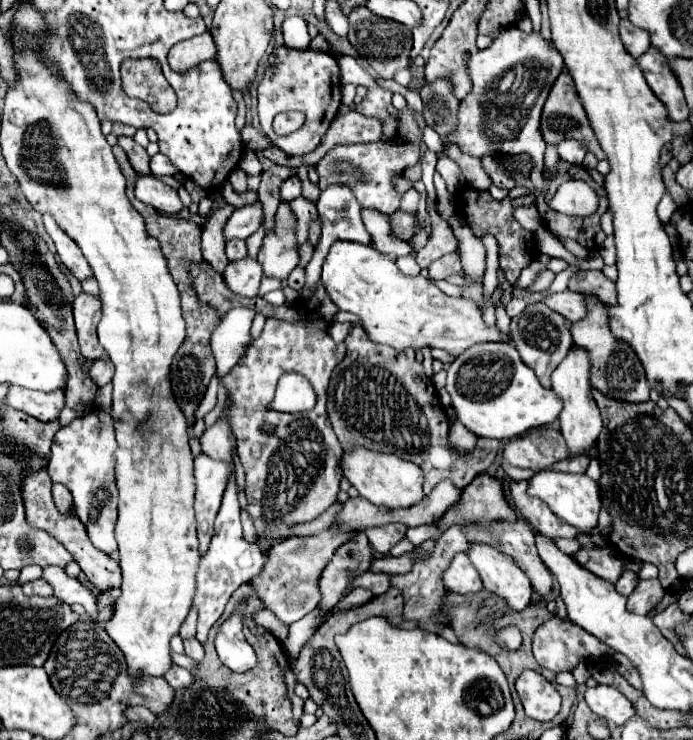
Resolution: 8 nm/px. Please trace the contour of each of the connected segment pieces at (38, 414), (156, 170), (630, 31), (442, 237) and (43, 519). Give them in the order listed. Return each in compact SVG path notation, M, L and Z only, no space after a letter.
M12 386L6 404L22 410L42 422L52 422L60 416L60 410L64 408L64 390L52 390L48 394L38 392L38 390L28 390L22 386Z
M158 152L156 156L150 158L150 172L154 176L164 176L164 174L172 176L172 174L176 174L176 166L170 162L168 156L164 156L164 154Z
M628 20L620 22L620 36L622 36L622 42L624 42L626 50L634 58L640 58L640 54L644 54L650 48L648 30L640 30L638 26L632 26L632 22L628 22Z
M428 206L428 216L430 216L432 234L430 234L428 244L422 250L418 250L418 254L416 254L416 262L422 268L428 268L434 260L438 260L440 256L454 252L458 248L458 242L452 234L450 224L436 212L436 206Z
M28 468L24 470L22 476L22 494L24 494L24 508L26 508L26 518L30 526L36 526L48 534L52 534L56 540L60 540L64 544L64 548L74 556L74 560L78 562L78 566L82 568L82 572L86 574L86 578L98 588L98 590L106 590L106 588L118 588L120 586L120 566L116 560L112 560L110 554L104 554L100 550L96 550L90 544L88 532L84 530L84 524L76 518L76 514L60 514L60 510L54 504L52 498L52 480L48 478L48 470L40 468Z

